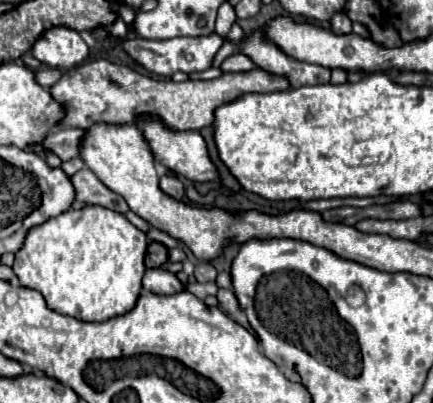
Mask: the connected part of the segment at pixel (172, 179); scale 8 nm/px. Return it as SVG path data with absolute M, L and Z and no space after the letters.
M163 174L161 176L161 180L159 180L159 186L161 186L161 190L165 192L165 194L169 194L169 196L173 196L173 198L177 198L177 200L181 200L183 198L183 184L181 184L181 180L177 178L177 176L169 176L169 174Z

